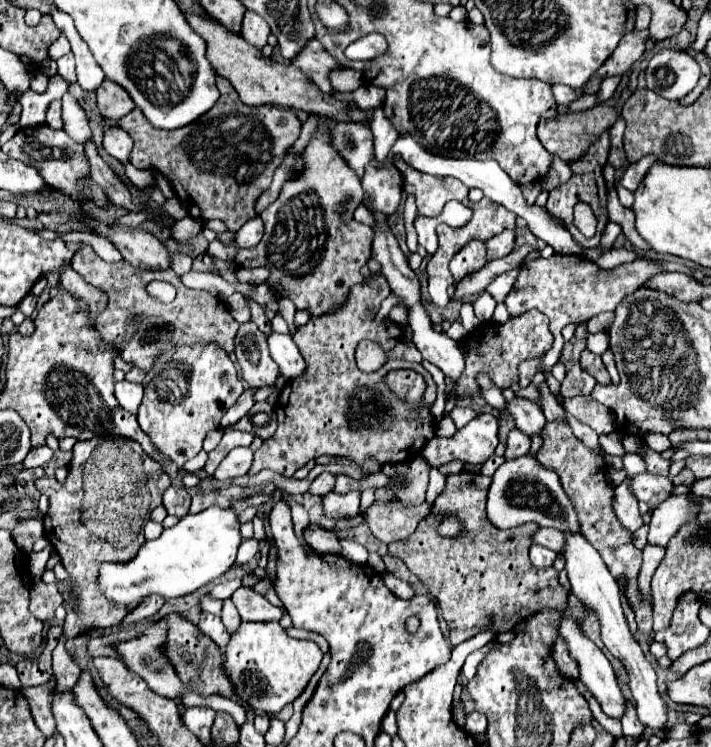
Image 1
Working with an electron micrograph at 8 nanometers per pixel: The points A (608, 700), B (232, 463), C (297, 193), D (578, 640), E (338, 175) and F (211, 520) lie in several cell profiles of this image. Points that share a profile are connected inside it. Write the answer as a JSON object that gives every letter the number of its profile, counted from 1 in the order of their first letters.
{"A":1,"B":2,"C":3,"D":1,"E":3,"F":4}

